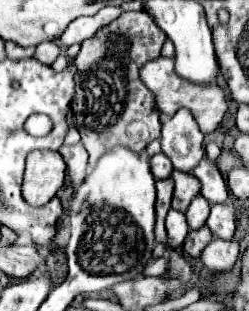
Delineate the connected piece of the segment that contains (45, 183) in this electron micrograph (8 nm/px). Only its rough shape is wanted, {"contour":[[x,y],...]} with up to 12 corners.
{"contour":[[56,150],[26,158],[24,200],[44,206],[62,188]]}

